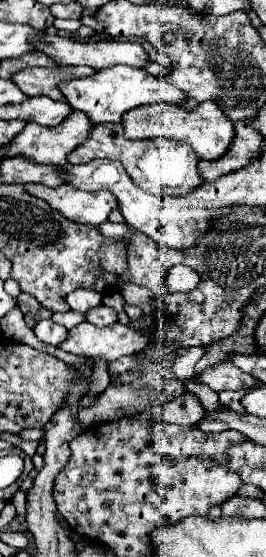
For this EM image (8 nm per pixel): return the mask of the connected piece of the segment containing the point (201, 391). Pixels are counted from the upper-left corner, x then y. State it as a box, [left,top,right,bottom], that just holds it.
[181,380,222,412]

